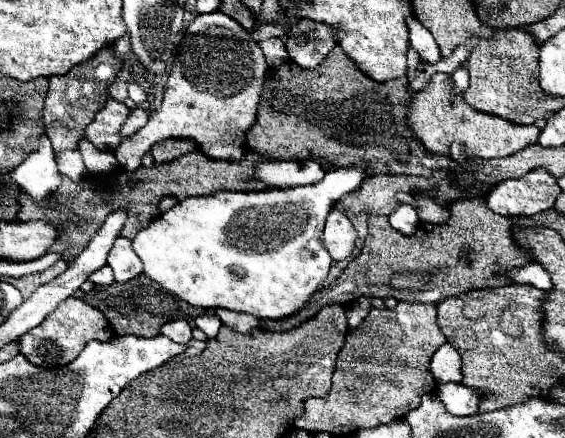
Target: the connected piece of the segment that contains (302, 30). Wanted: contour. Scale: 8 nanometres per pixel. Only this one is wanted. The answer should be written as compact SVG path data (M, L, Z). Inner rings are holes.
M302 18L288 28L286 50L292 62L302 68L316 68L334 50L334 28L310 18Z

